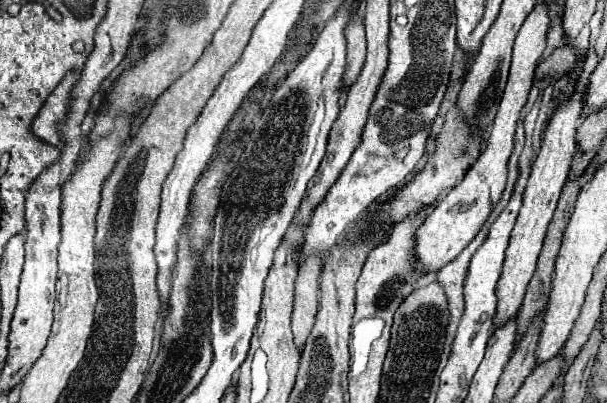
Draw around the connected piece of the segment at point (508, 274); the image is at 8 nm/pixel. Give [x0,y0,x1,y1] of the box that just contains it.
[493,82,587,328]

